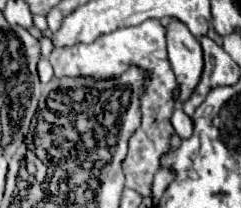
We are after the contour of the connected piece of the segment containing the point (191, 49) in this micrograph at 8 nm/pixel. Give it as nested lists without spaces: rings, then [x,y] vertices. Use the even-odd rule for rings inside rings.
[[[175,18],[165,24],[165,40],[169,62],[181,88],[179,102],[185,102],[191,96],[193,88],[199,84],[203,72],[203,50],[189,28]]]

